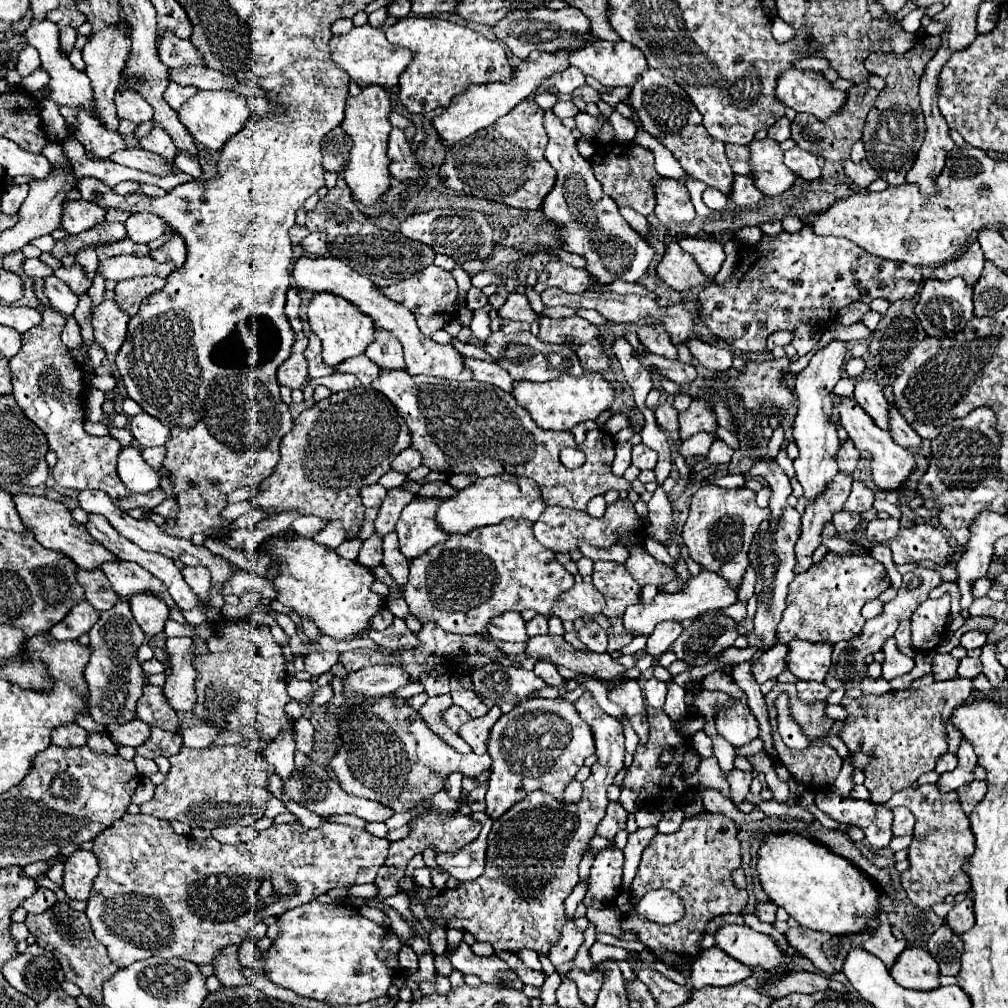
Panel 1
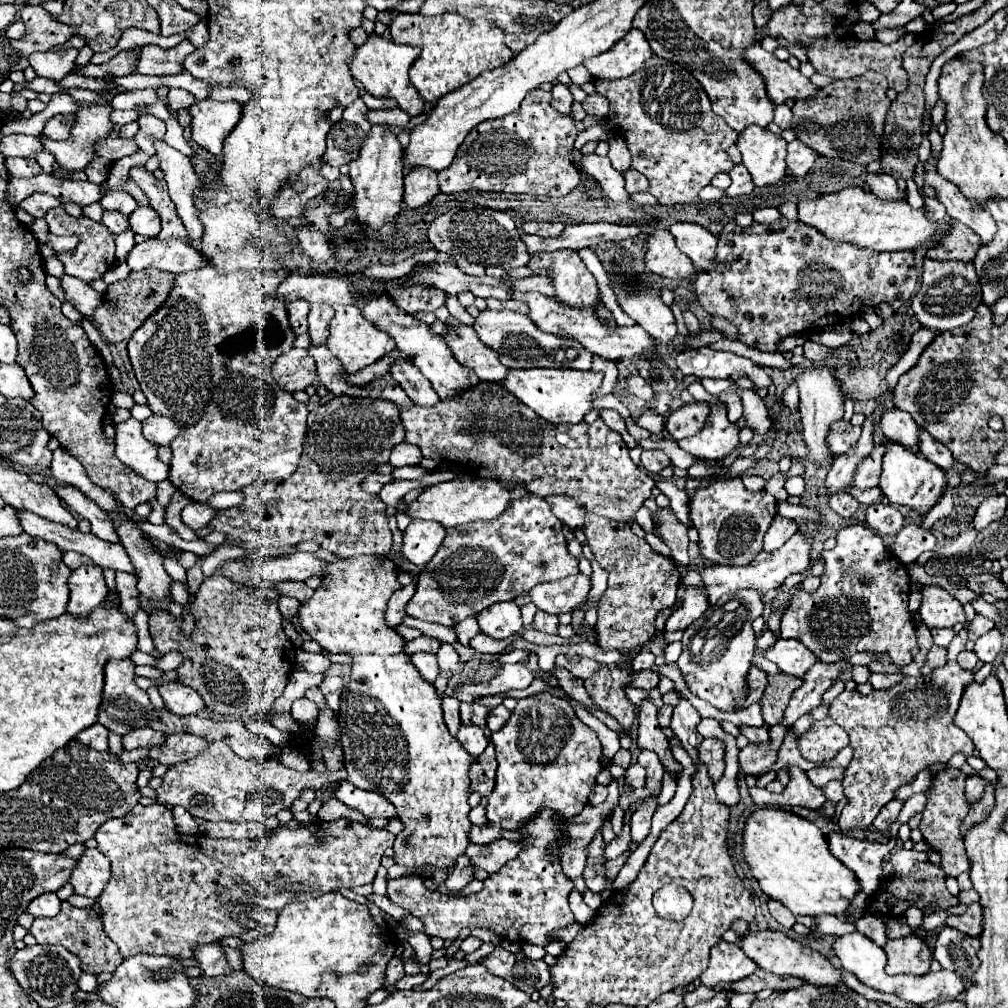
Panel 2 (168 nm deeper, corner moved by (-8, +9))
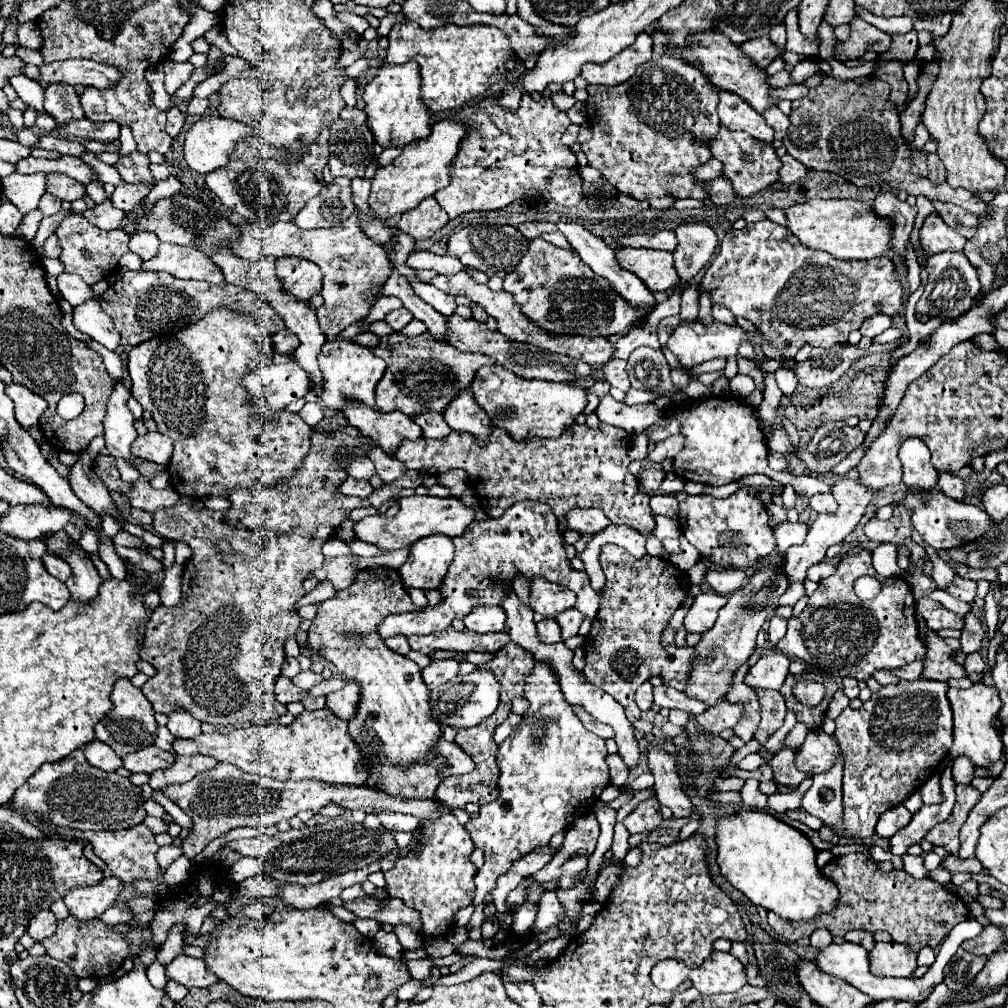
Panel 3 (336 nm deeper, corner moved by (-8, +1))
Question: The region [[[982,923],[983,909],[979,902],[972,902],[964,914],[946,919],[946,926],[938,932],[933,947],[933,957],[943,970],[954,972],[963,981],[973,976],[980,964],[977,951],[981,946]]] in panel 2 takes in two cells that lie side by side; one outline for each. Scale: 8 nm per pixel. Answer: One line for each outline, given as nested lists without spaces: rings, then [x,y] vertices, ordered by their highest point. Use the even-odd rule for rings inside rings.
[[[972,902],[964,914],[950,915],[946,919],[946,925],[960,930],[967,936],[979,937],[983,923],[983,909],[979,902]]]
[[[944,926],[933,947],[933,957],[940,962],[943,970],[952,971],[963,981],[973,976],[980,961],[977,951],[980,949],[979,937],[967,936],[952,926]]]

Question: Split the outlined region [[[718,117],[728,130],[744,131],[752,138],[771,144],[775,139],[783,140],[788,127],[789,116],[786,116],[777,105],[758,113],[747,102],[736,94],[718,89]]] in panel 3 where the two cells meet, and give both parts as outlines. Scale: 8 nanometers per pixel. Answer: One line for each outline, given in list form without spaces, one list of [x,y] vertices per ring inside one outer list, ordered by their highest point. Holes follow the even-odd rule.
[[[718,89],[719,104],[718,117],[728,130],[744,131],[752,138],[771,144],[775,140],[775,133],[771,126],[764,121],[761,113],[756,112],[747,102],[736,94]]]
[[[777,105],[770,106],[770,109],[764,110],[761,113],[764,121],[767,122],[768,126],[771,126],[775,133],[775,139],[783,140],[788,127],[790,127],[789,116],[786,116]]]

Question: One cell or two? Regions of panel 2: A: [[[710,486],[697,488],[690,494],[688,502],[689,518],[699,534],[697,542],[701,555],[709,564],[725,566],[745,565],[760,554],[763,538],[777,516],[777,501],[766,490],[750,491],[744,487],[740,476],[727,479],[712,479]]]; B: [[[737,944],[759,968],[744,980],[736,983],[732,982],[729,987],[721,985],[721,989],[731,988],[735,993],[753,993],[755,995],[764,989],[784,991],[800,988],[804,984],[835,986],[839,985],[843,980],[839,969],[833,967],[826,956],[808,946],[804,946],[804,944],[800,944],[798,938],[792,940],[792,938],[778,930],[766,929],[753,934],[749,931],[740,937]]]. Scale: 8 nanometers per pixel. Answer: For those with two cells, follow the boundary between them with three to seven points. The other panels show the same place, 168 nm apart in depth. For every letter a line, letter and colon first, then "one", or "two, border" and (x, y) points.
A: one
B: two, border (759, 968), (761, 967), (772, 973), (801, 977), (807, 983)

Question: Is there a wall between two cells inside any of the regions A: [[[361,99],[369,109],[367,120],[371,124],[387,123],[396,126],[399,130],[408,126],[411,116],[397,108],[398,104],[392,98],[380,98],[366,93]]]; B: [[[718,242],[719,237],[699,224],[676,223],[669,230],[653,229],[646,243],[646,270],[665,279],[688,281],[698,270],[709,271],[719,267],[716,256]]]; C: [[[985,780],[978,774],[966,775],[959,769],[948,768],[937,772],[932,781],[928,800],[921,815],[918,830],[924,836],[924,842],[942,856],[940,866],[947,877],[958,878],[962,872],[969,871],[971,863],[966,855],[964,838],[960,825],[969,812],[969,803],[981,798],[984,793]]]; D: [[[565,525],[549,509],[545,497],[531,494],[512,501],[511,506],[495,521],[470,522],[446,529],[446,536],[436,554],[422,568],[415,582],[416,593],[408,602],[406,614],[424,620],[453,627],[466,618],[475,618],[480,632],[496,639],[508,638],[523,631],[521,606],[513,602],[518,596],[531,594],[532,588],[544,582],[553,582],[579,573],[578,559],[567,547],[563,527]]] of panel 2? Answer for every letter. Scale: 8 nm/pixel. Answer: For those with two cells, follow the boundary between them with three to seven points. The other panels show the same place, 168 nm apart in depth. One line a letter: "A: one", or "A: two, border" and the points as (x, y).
A: two, border (396, 107), (382, 108), (369, 110)
B: two, border (669, 228), (675, 244), (697, 270)
C: two, border (966, 775), (964, 778), (964, 792), (969, 802)
D: two, border (512, 601), (496, 601), (475, 618)

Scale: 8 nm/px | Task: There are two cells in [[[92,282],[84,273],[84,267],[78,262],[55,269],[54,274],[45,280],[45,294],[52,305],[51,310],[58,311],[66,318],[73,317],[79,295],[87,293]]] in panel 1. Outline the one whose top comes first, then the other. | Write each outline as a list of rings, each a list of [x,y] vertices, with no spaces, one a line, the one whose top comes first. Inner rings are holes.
[[[78,262],[66,267],[60,266],[60,268],[54,270],[54,276],[68,285],[77,296],[87,293],[93,282],[92,279],[86,276],[84,267]]]
[[[54,274],[45,280],[45,294],[52,305],[51,310],[65,315],[66,318],[73,317],[74,311],[79,302],[79,296],[71,291],[70,287],[57,279]]]

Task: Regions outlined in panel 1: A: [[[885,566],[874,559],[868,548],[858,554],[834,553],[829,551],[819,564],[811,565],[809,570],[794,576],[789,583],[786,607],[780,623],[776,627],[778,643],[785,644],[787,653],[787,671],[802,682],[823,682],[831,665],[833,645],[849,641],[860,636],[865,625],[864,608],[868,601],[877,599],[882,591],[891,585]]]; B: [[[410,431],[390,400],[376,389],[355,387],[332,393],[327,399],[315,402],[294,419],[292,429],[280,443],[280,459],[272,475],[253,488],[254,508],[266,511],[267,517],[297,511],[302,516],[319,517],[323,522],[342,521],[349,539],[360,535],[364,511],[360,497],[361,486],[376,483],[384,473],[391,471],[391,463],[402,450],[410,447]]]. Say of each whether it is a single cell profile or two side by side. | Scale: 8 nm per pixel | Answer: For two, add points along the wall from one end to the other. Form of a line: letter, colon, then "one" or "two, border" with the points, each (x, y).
A: two, border (785, 644), (792, 639), (798, 638), (809, 642), (828, 642), (832, 646)
B: one

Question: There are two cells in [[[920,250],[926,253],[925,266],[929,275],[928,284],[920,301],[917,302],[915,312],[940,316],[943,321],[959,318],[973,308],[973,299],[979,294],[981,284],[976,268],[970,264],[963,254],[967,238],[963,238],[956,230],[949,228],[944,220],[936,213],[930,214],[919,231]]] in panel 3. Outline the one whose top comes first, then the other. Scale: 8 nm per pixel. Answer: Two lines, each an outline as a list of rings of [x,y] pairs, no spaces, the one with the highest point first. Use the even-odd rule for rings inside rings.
[[[936,213],[930,214],[924,220],[919,234],[919,248],[927,256],[948,250],[963,252],[963,248],[967,242],[967,238],[963,238],[956,230],[949,228]]]
[[[944,251],[939,254],[927,256],[925,266],[929,275],[928,284],[920,301],[917,302],[915,312],[940,316],[943,321],[950,318],[959,318],[967,314],[973,308],[973,299],[979,294],[981,284],[978,279],[976,268],[965,258],[963,252]]]

